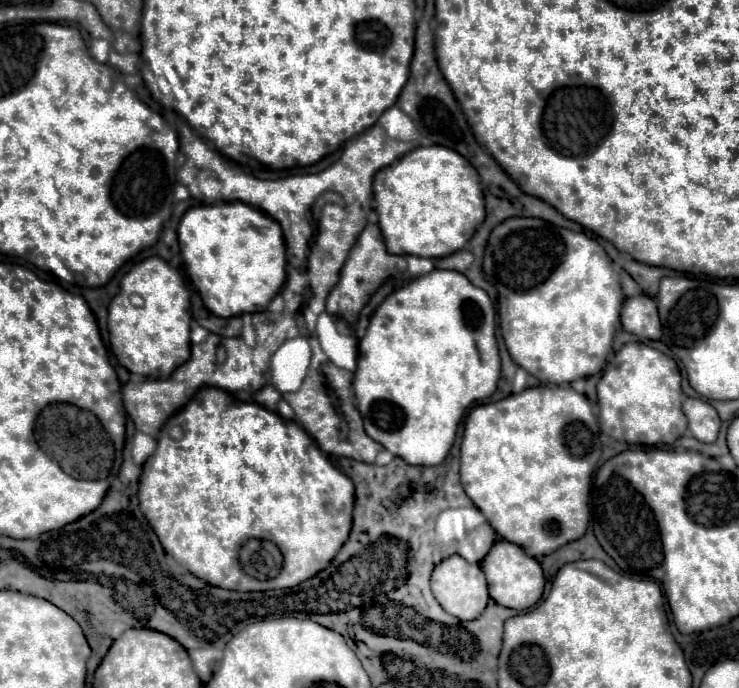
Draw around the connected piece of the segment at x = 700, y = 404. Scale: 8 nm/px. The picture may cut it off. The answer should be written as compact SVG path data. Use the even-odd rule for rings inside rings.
M686 398L682 404L682 412L688 418L688 428L692 436L700 442L714 442L720 430L718 412L700 398Z

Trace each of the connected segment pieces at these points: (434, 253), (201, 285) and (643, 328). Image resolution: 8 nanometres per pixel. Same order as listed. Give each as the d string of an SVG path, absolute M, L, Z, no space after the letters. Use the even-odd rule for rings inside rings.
M420 146L374 176L378 224L390 254L442 258L460 250L484 220L484 196L478 172L454 150Z
M244 202L190 208L178 226L182 258L204 306L220 316L264 312L286 280L286 245L280 224Z
M646 294L632 296L632 298L624 300L620 322L626 332L636 334L640 338L658 340L662 336L656 300Z

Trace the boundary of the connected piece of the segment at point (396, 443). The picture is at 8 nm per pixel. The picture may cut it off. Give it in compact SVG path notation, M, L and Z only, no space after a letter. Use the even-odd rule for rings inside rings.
M432 270L430 274L412 280L408 286L404 286L400 290L394 290L378 306L378 310L370 318L366 334L358 342L358 368L356 368L356 374L354 374L354 394L356 394L358 410L360 410L362 420L364 420L364 430L372 440L380 442L386 450L390 450L394 456L400 456L408 464L436 466L450 452L450 448L454 444L458 424L464 418L470 404L474 404L478 400L484 400L484 398L490 398L496 390L498 378L500 378L500 356L498 356L498 344L496 344L496 312L494 312L492 300L488 298L488 294L482 288L476 288L474 284L470 284L470 280L464 274L454 272L454 270Z

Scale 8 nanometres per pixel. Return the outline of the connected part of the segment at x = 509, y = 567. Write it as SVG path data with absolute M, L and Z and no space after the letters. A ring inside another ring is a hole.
M498 540L488 556L482 560L482 570L486 574L488 580L488 590L490 590L490 598L494 602L498 602L500 606L512 608L512 610L526 610L532 608L544 592L544 574L542 574L542 566L530 558L520 546L506 542L506 540Z

